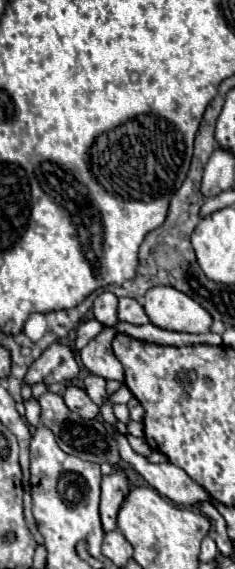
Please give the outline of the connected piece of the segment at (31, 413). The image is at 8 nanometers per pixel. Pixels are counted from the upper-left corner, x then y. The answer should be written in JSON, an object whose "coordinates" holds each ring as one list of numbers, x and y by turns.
{"coordinates":[[36,400,26,402,26,420,30,426,38,426,40,424,40,406]]}

